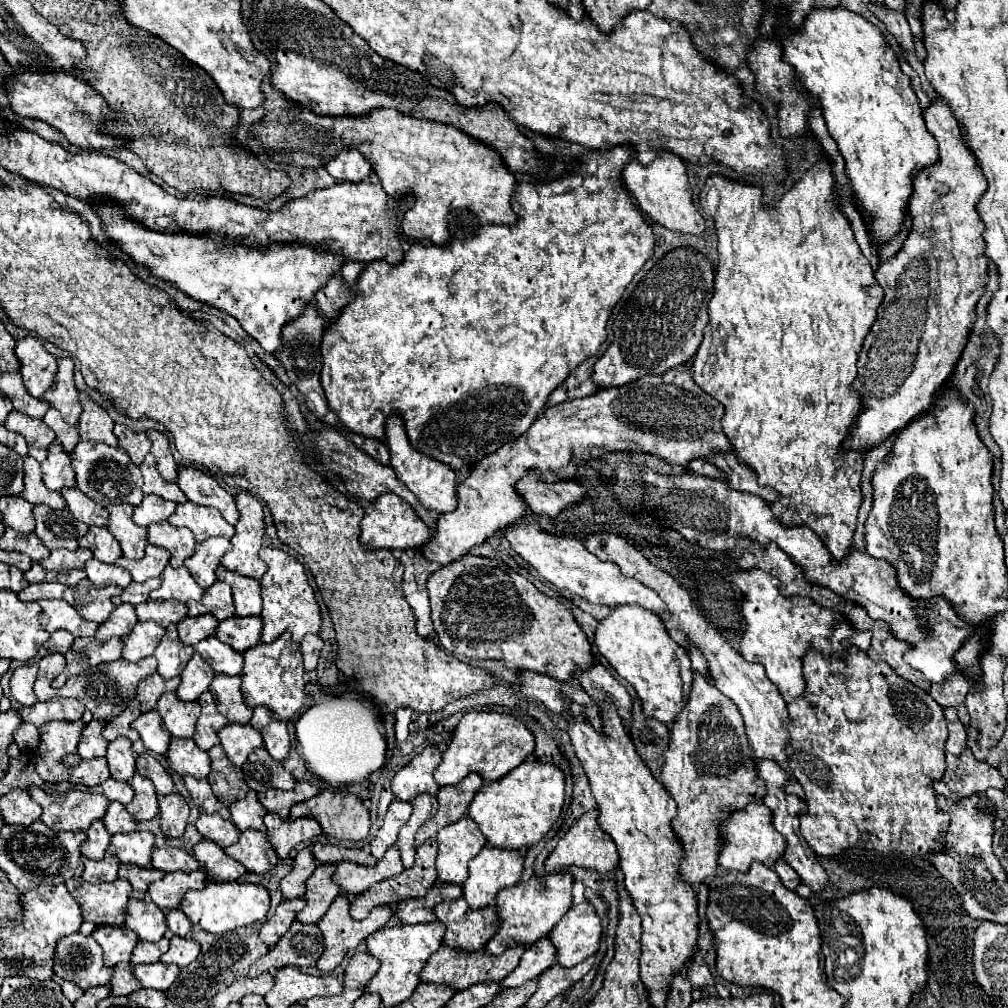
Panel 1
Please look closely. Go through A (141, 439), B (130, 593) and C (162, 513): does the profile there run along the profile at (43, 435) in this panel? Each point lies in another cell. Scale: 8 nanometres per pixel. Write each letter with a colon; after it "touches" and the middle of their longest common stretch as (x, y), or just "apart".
A: apart
B: apart
C: apart

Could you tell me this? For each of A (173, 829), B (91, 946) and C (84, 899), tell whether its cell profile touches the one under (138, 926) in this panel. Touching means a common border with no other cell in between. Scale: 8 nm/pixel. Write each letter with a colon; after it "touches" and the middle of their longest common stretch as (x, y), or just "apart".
A: apart
B: apart
C: touches (125, 911)

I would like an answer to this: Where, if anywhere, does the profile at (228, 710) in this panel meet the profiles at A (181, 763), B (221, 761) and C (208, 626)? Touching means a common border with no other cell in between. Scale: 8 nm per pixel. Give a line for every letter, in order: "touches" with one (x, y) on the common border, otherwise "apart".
A: apart
B: apart
C: apart

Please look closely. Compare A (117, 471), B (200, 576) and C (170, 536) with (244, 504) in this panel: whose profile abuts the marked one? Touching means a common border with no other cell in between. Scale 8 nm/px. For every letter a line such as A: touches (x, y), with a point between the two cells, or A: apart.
A: apart
B: touches (225, 552)
C: apart

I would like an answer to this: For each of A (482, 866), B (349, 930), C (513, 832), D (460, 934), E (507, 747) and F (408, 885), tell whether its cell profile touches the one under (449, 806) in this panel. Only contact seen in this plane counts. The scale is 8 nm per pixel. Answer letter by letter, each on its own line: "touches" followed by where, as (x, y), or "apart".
A: apart
B: apart
C: touches (473, 798)
D: apart
E: touches (465, 777)
F: touches (426, 841)

